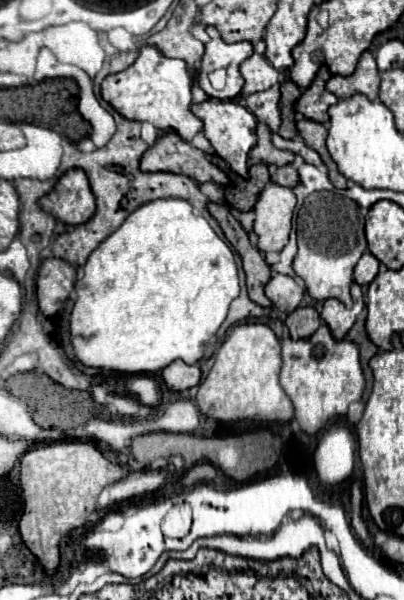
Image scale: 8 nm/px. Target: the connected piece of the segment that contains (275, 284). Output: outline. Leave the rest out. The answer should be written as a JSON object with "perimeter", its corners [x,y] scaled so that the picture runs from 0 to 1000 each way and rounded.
{"perimeter":[[[673,457],[668,470],[658,473],[658,493],[668,497],[678,513],[698,520],[723,520],[743,510],[752,480],[708,457]]]}

